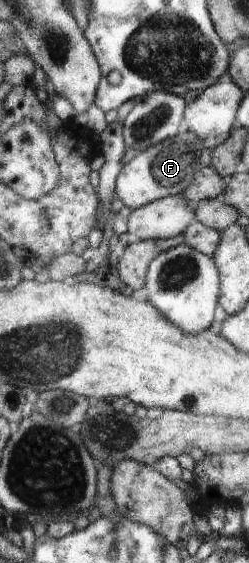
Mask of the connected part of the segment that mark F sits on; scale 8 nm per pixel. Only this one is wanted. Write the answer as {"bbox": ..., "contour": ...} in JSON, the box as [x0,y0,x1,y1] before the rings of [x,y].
{"bbox":[115,131,205,210],"contour":[[[186,131],[138,152],[121,168],[115,183],[115,198],[118,198],[123,206],[134,210],[169,196],[182,195],[193,181],[196,172],[203,167],[200,161],[203,149],[205,147],[200,137]]]}

